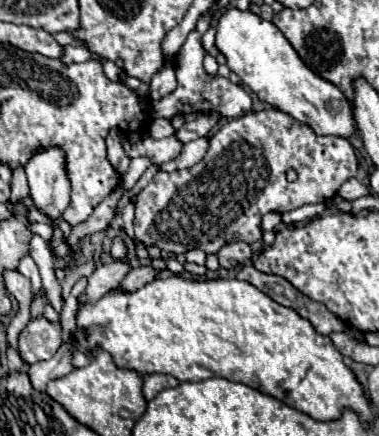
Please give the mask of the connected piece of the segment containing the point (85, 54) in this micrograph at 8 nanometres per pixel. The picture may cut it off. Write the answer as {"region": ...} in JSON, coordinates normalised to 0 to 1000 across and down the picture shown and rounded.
{"region":[[[172,108],[172,126],[166,140],[172,144],[208,144],[208,140],[235,140],[235,135],[256,135],[266,144],[277,144],[277,131],[256,131],[256,122],[235,122],[230,112],[208,112],[208,108]]]}

